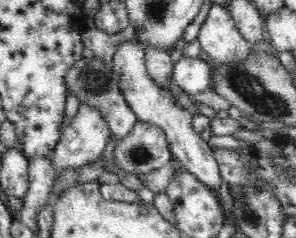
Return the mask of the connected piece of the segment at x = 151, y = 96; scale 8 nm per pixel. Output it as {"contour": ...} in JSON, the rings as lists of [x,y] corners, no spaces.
{"contour":[[[131,41],[121,44],[114,56],[114,71],[120,80],[121,91],[132,108],[139,121],[151,123],[159,127],[165,133],[166,141],[169,145],[171,154],[176,156],[182,164],[182,167],[199,180],[202,185],[211,190],[211,195],[215,195],[217,205],[223,211],[223,196],[221,196],[221,169],[211,146],[198,135],[192,125],[192,114],[183,107],[176,106],[176,102],[171,96],[162,94],[155,84],[152,84],[151,78],[146,71],[145,52],[141,47],[137,47]]]}

